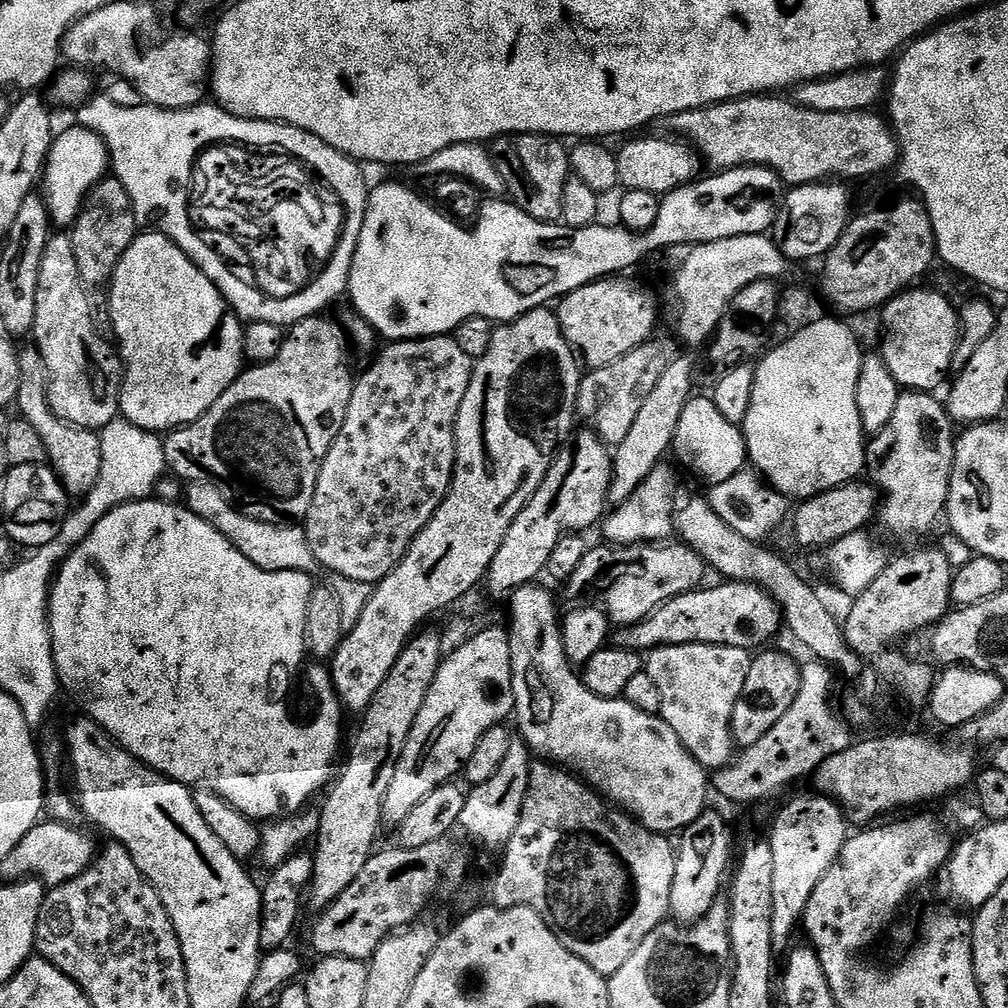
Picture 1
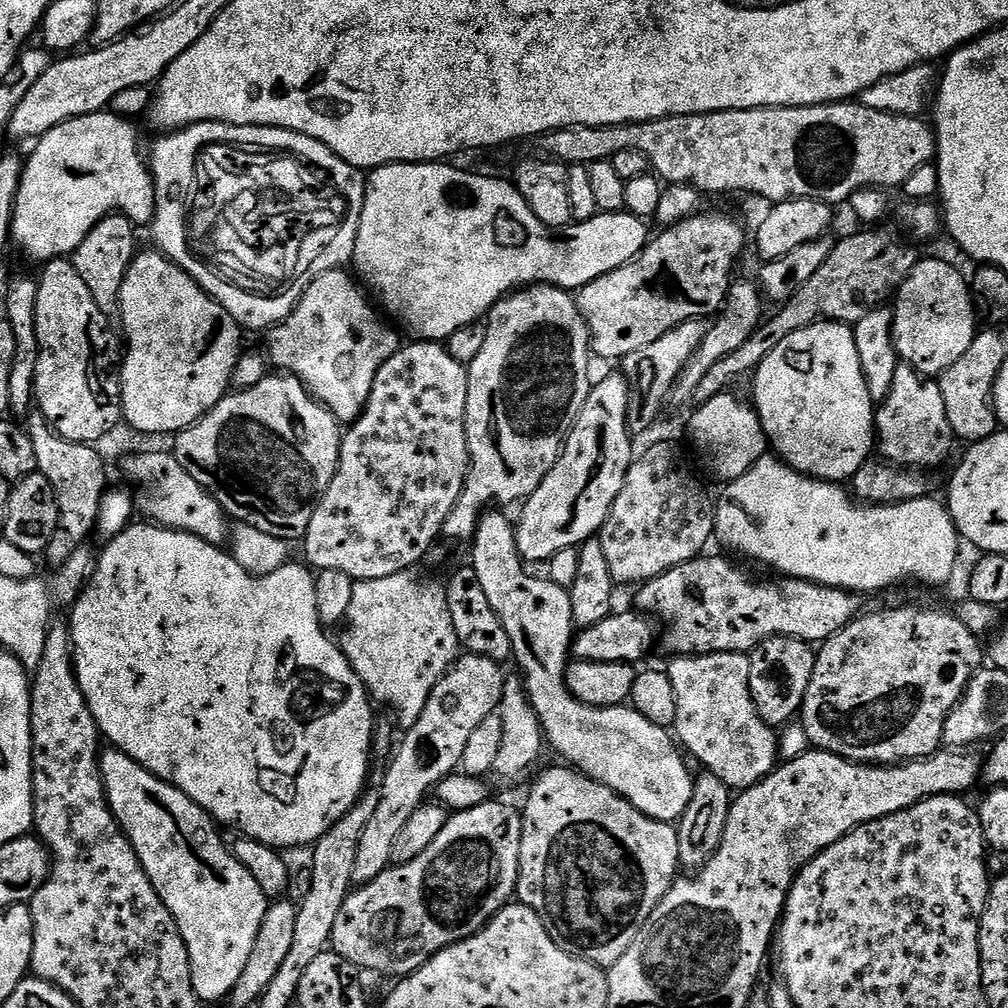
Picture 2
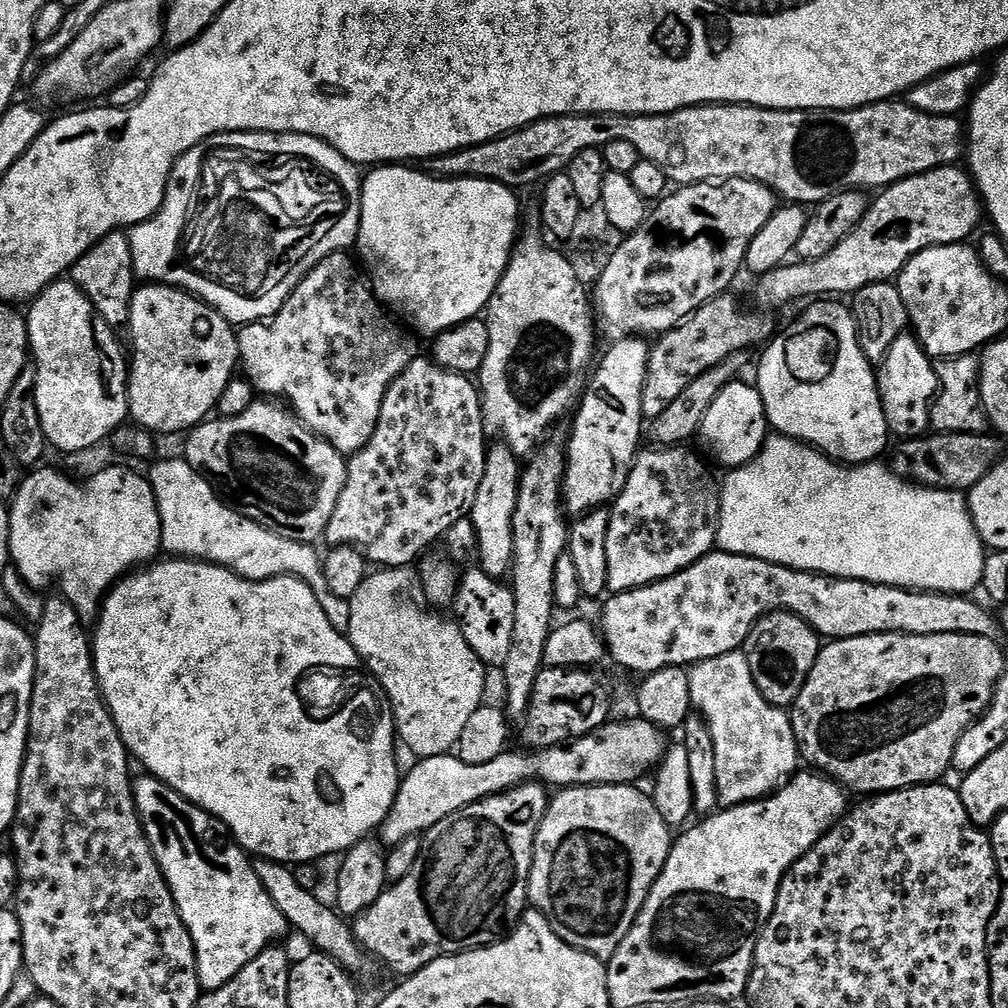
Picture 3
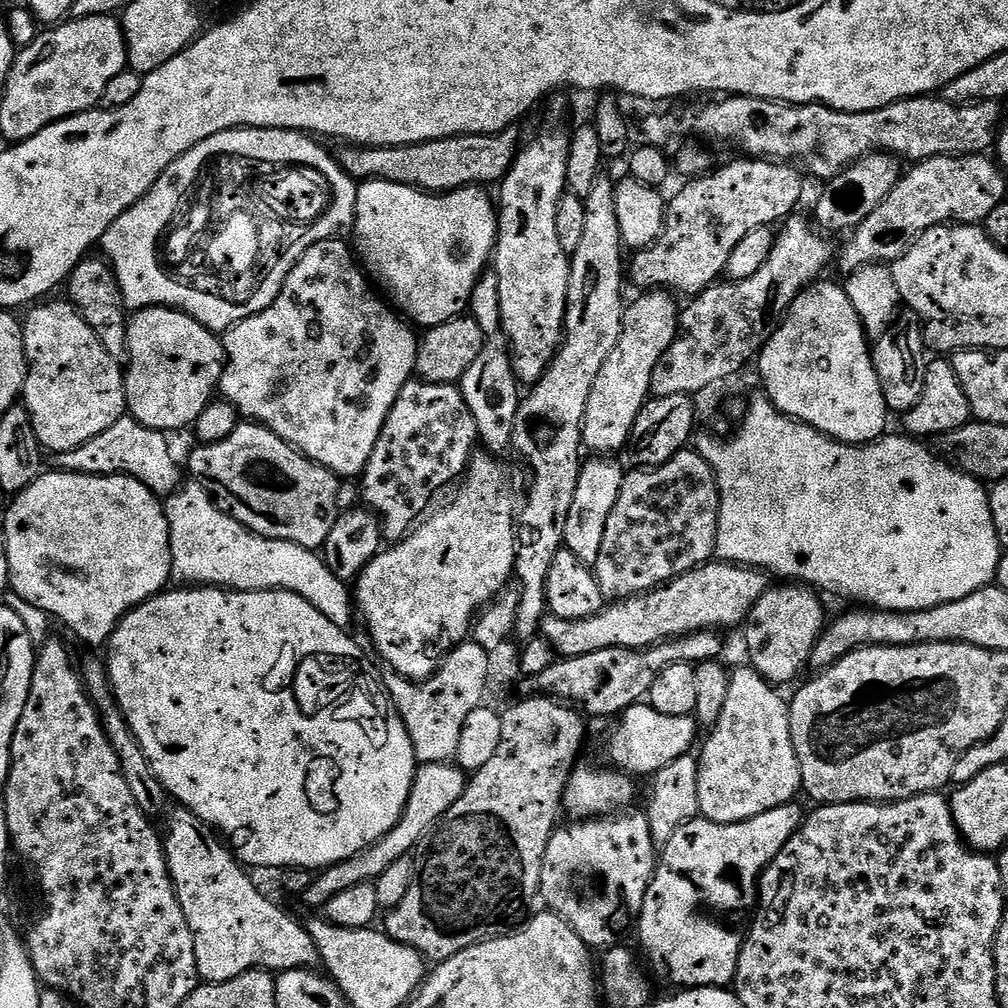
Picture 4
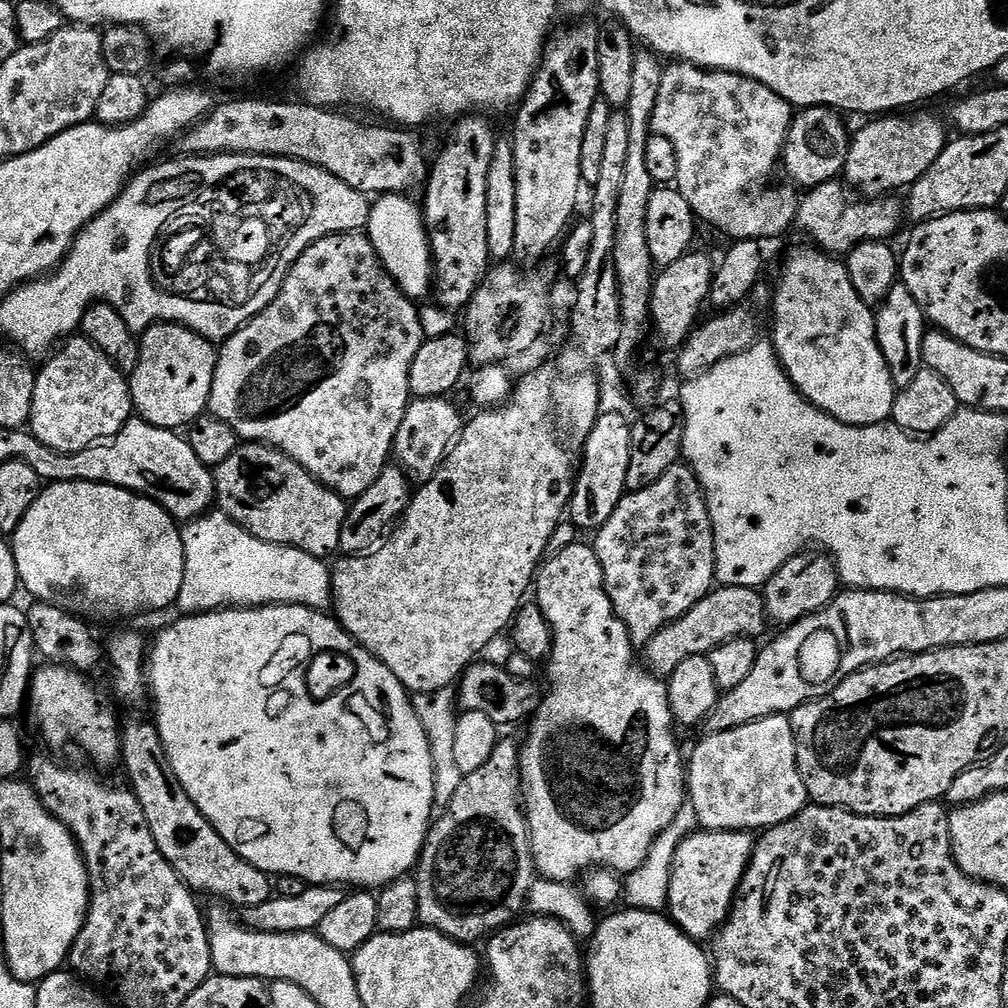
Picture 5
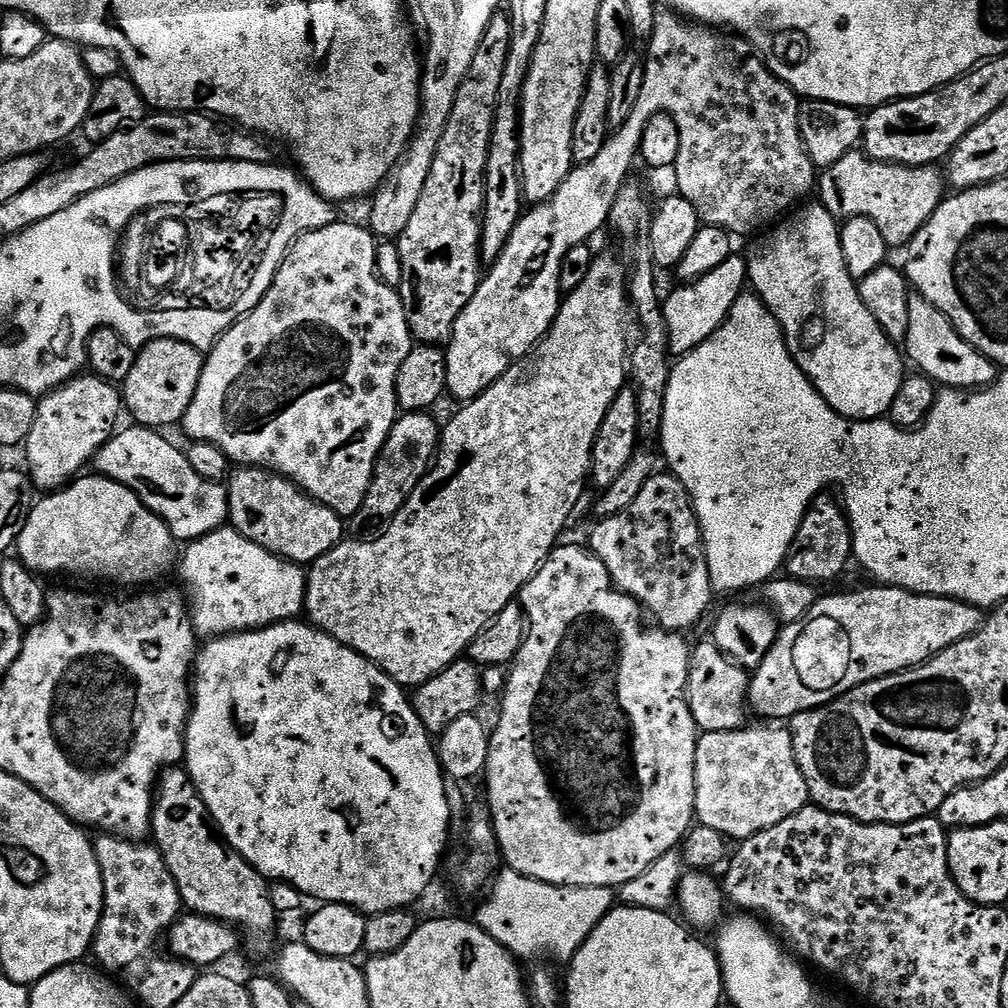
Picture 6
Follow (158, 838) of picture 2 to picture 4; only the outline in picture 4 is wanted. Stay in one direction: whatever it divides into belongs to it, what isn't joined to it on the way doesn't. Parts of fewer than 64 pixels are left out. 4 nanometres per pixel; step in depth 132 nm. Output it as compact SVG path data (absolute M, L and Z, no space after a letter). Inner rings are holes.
M173 807L167 816L168 833L165 831L162 836L164 857L168 859L168 874L172 878L172 885L176 887L176 897L194 934L194 954L200 980L221 984L253 970L271 970L279 974L291 968L312 968L320 955L307 927L303 923L299 924L294 917L287 916L274 901L267 900L256 889L255 882L244 873L247 871L236 859L233 849L228 846L223 848L214 837L200 832L205 831L204 821L187 808Z

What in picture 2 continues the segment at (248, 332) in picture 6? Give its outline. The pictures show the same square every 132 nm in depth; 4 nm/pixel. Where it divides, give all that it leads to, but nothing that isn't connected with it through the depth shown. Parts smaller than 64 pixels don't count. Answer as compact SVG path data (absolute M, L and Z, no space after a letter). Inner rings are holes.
M340 268L315 273L307 281L309 284L302 288L300 300L290 315L267 333L268 348L266 347L271 363L275 367L276 364L280 367L277 369L299 377L309 392L332 411L344 426L351 425L353 420L357 420L363 414L366 402L370 398L370 390L374 386L374 378L378 378L378 370L382 370L384 363L402 347L402 339L400 340L399 334L395 332L397 329L377 311L365 289L351 275L349 276Z

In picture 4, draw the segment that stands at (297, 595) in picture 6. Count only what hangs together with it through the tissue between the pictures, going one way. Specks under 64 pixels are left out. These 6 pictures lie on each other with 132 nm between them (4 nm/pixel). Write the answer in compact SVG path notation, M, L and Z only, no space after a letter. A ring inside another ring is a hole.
M195 482L185 483L183 486L176 489L171 496L167 497L164 504L164 513L168 519L168 533L170 534L170 554L172 555L172 580L180 586L211 586L213 588L222 588L234 592L275 592L283 590L285 592L293 592L302 598L306 598L306 602L310 602L310 606L314 606L314 610L318 610L322 614L326 614L326 618L330 618L330 622L334 622L334 626L347 629L348 623L351 622L352 616L354 620L354 596L350 591L349 585L345 581L340 580L335 576L328 564L324 561L323 555L317 554L313 549L303 548L294 542L286 542L285 540L267 540L265 536L257 536L246 526L242 526L230 514L226 514L219 508L212 495L206 491L201 484Z

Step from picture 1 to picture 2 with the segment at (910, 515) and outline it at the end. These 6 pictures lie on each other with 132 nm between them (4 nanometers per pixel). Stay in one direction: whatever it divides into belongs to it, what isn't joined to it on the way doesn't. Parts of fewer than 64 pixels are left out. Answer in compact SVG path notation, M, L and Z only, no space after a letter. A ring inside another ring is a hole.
M901 363L894 374L890 394L875 409L874 440L878 445L879 455L893 464L932 470L935 469L935 464L942 463L952 452L954 437L950 422L946 418L946 402L942 402L942 390L939 383L929 382L910 365Z

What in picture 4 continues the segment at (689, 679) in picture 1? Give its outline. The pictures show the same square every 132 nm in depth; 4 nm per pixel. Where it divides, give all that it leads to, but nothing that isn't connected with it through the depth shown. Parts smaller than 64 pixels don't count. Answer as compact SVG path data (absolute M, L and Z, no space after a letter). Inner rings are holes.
M751 666L731 673L730 694L726 698L726 706L722 706L722 714L715 728L707 733L708 741L700 754L698 753L698 806L699 815L703 819L719 824L733 824L749 820L758 814L766 814L766 810L791 804L797 799L796 792L798 796L801 791L800 767L790 730L790 704L776 692L779 691Z

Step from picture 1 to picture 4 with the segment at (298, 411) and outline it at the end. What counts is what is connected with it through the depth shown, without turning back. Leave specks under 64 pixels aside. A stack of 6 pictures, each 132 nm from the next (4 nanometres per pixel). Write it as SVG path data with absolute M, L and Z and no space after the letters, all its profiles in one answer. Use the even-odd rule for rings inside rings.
M241 422L234 434L230 434L230 438L213 444L200 444L190 456L186 468L188 472L192 471L191 479L212 495L222 511L230 514L257 536L265 536L267 540L285 540L303 548L323 549L326 538L330 538L330 530L334 530L334 522L342 511L341 481L338 477L278 438L278 434L274 434L265 424Z

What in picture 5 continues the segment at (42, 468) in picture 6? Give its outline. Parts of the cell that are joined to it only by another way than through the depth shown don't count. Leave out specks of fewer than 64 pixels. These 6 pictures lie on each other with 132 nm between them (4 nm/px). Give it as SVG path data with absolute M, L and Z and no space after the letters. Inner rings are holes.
M79 334L69 335L67 339L65 339L63 343L47 357L47 359L48 358L49 360L46 361L44 365L39 365L36 373L36 385L34 386L34 402L32 403L30 431L32 435L38 438L38 442L50 446L50 450L54 450L55 452L77 452L83 448L89 448L91 444L104 442L113 436L117 436L122 430L122 426L133 419L134 409L132 407L132 390L129 381L126 379L125 373L118 371L110 362L110 358L106 358L106 354L102 354L102 350L98 350L98 346L94 346L86 337Z

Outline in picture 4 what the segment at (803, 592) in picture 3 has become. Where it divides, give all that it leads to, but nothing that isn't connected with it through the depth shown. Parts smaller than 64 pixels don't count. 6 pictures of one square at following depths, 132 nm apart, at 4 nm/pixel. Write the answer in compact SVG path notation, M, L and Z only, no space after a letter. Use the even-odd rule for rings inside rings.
M709 562L699 568L682 574L676 580L654 588L642 596L629 596L626 600L617 600L600 609L595 616L587 616L584 620L567 620L546 614L540 623L539 635L556 651L557 657L581 656L594 654L594 650L607 648L653 648L665 640L674 640L678 636L688 636L691 632L706 632L709 630L739 629L745 623L758 598L767 592L770 580L761 569L745 568L739 564L727 562Z

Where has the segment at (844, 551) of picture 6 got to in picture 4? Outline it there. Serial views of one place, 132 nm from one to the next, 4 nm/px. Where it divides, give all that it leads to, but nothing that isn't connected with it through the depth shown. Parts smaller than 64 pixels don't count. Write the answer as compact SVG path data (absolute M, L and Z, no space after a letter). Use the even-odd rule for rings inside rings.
M800 582L777 584L780 585L769 587L762 598L754 602L743 629L751 667L773 686L790 683L804 667L809 667L814 646L826 627L824 604L811 587Z

